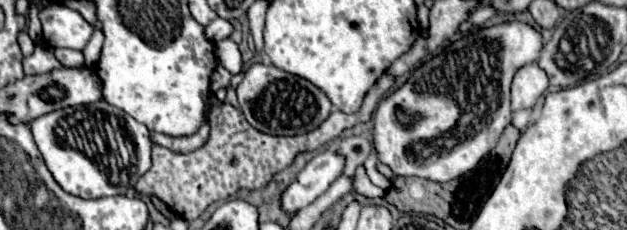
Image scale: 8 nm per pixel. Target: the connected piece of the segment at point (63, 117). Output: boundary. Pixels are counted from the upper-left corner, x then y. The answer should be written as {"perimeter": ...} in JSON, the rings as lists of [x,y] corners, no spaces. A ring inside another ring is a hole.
{"perimeter":[[[104,100],[44,114],[30,124],[30,130],[54,180],[72,196],[102,198],[126,194],[142,176],[142,164],[150,170],[152,142],[148,128]]]}

